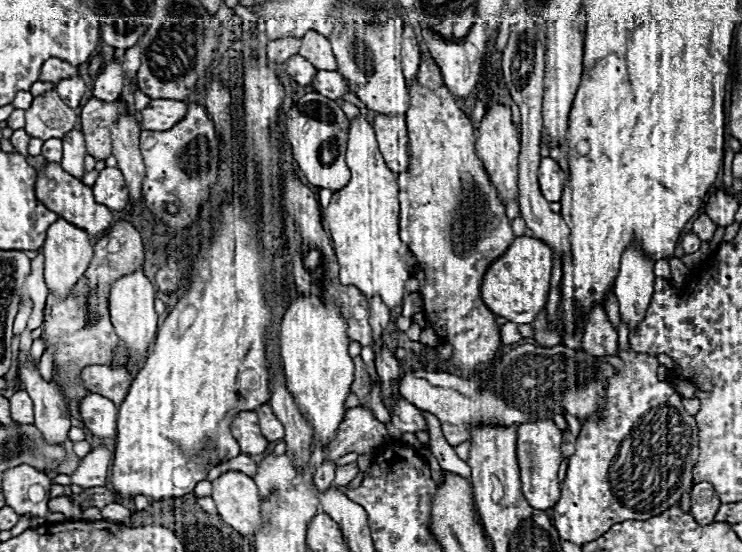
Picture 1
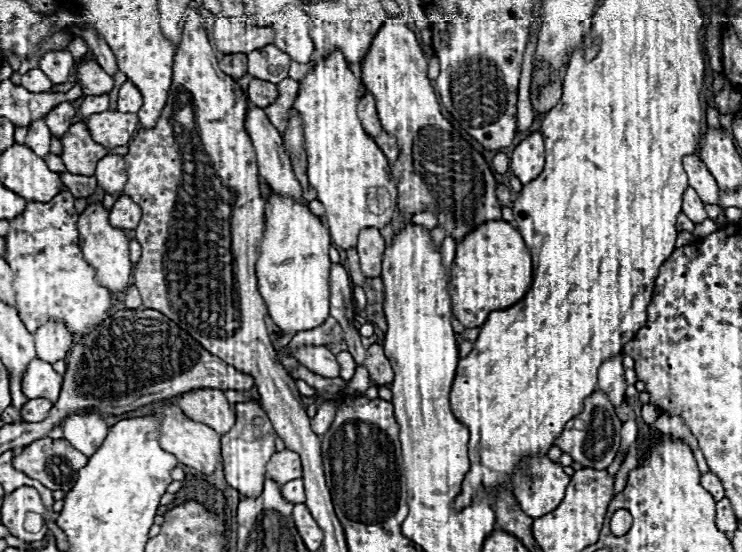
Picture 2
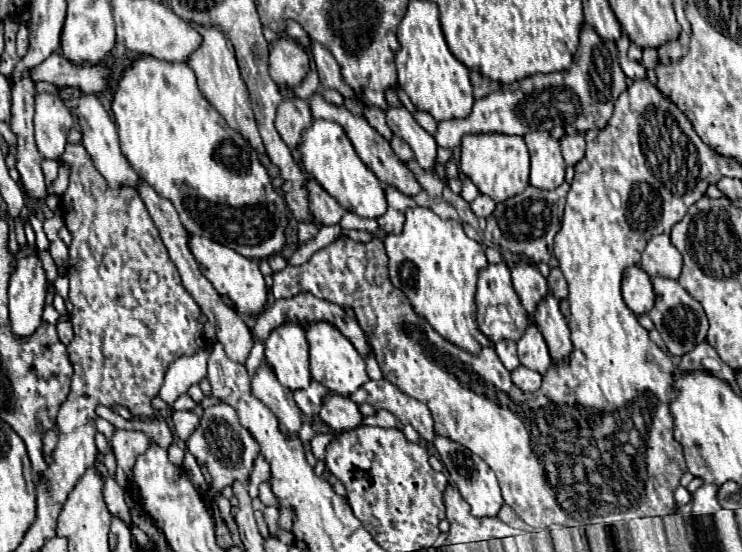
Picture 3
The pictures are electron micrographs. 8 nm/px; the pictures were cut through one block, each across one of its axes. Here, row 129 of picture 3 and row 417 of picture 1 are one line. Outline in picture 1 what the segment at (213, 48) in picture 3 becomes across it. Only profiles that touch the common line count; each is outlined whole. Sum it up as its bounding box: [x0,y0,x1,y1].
[230,410,268,456]

